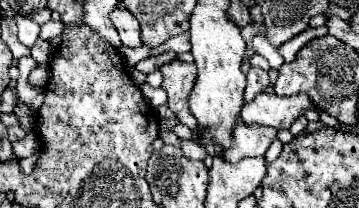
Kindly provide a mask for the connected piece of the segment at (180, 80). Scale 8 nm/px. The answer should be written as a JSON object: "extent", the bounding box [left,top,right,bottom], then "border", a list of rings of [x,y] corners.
{"extent":[160,60,196,130],"border":[[[172,60],[170,64],[160,66],[160,72],[164,76],[162,88],[168,94],[170,110],[174,110],[176,118],[182,124],[186,124],[190,130],[196,128],[196,118],[188,110],[188,96],[196,82],[196,66],[180,60]]]}

